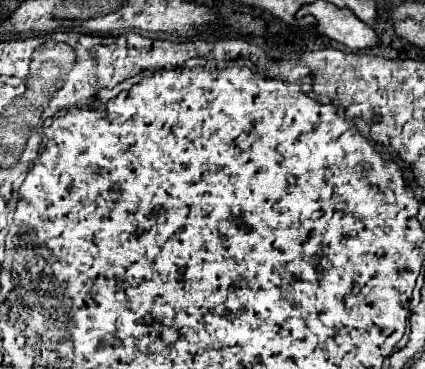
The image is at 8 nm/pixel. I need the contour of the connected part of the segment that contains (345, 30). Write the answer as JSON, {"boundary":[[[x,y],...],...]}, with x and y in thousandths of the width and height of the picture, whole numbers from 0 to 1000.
{"boundary":[[[741,5],[741,11],[713,16],[699,33],[704,49],[713,49],[722,38],[741,49],[736,76],[751,92],[760,92],[788,114],[802,114],[826,136],[849,136],[864,125],[882,125],[892,114],[882,81],[868,65],[849,60],[826,27],[802,27],[769,5]]]}

